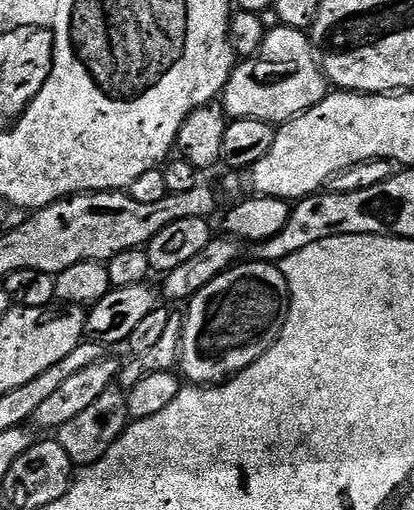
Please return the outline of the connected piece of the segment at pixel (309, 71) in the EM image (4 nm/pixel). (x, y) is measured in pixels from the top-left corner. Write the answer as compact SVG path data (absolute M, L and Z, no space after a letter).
M279 25L276 29L265 32L262 45L252 57L243 58L232 70L230 79L226 83L222 94L222 104L225 113L232 119L258 119L279 127L284 122L304 113L310 107L314 107L330 92L330 82L324 76L324 70L320 68L318 54L312 47L309 34L303 29L291 29L285 25Z

